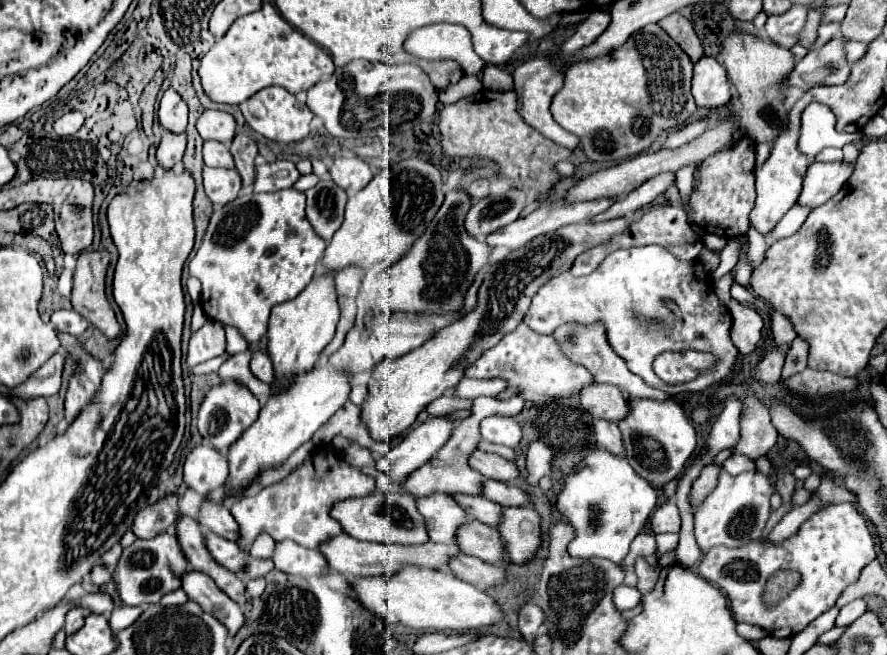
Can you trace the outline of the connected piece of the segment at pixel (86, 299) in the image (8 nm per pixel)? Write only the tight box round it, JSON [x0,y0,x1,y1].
[72,251,120,339]

